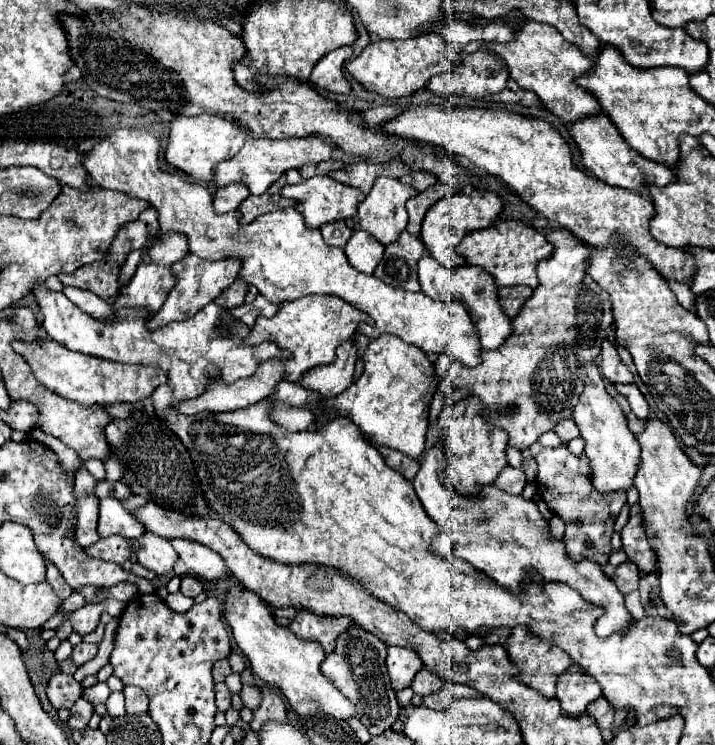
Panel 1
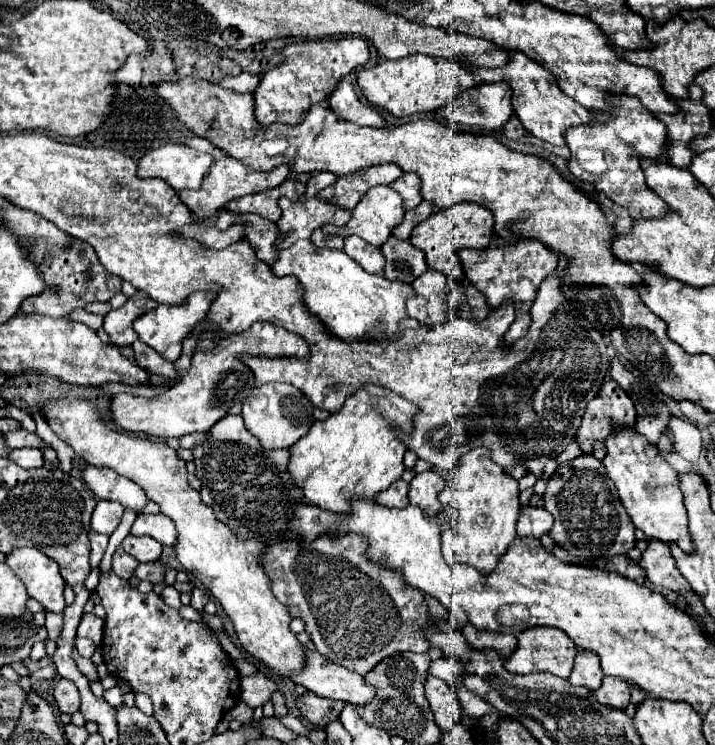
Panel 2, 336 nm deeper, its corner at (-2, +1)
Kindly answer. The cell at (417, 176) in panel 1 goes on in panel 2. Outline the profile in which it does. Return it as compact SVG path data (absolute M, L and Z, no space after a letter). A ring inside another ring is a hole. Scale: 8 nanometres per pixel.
M403 173L397 181L389 185L393 191L397 191L403 199L405 209L415 209L423 199L421 199L421 181L413 173Z

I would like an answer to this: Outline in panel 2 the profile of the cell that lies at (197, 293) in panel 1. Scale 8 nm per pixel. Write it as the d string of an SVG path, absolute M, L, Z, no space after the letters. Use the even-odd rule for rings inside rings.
M197 291L193 293L181 307L169 307L169 305L157 305L155 309L143 313L139 319L135 319L133 327L143 343L153 347L159 355L163 355L167 361L177 361L181 355L181 341L193 331L193 327L205 319L211 303L215 299L215 293L211 291Z

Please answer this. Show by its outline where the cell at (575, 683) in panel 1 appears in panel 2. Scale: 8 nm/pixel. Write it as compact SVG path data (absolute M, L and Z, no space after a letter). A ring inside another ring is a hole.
M579 651L575 657L575 667L569 677L569 683L595 691L597 687L601 687L601 679L603 673L597 655L593 655L593 651Z

